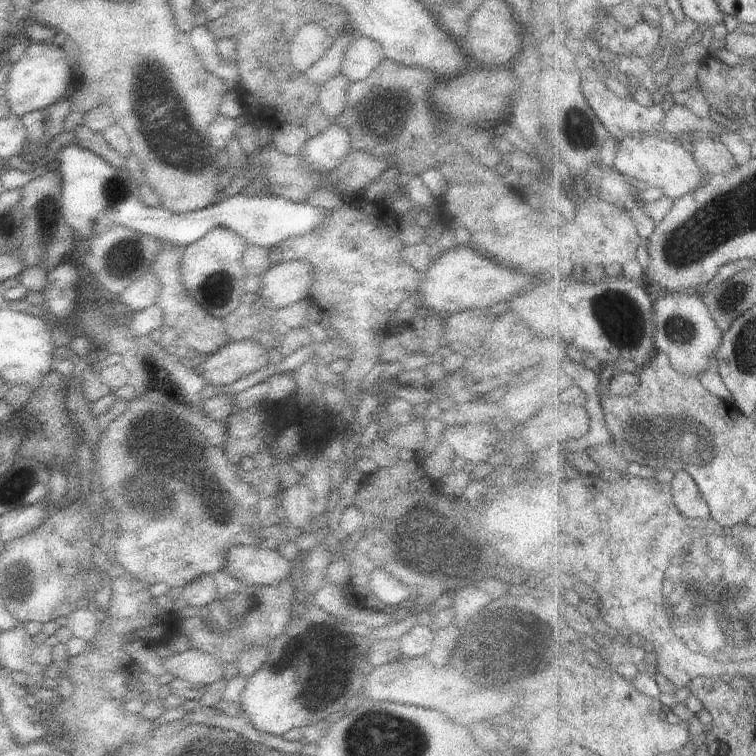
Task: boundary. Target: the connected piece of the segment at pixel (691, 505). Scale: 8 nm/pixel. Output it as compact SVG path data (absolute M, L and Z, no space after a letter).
M677 472L677 476L673 478L673 490L675 490L675 502L679 512L683 512L685 516L693 514L705 514L705 518L711 516L711 510L708 503L701 498L701 492L697 488L698 484L693 480L691 474L687 472Z

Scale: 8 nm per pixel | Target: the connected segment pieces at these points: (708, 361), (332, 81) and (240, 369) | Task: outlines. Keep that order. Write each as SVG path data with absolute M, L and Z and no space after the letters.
M701 291L666 292L663 298L655 302L653 316L657 322L654 332L655 346L658 352L669 356L671 364L679 374L699 380L704 371L714 366L712 363L717 362L715 354L721 346L725 331L715 322Z
M335 74L325 84L319 86L316 101L321 106L321 110L329 116L331 124L341 114L341 110L345 106L345 94L347 94L347 88L350 84L351 80L347 80L344 74Z
M235 340L210 354L201 366L203 378L213 388L229 386L271 362L271 353L255 340Z

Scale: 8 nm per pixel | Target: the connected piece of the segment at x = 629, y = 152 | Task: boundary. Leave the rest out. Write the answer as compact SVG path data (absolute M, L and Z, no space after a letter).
M634 133L619 142L621 144L617 144L619 152L615 158L615 170L619 170L627 178L635 179L642 186L662 189L664 196L681 198L699 189L705 180L706 173L699 168L693 153L683 148L683 142L652 133Z

